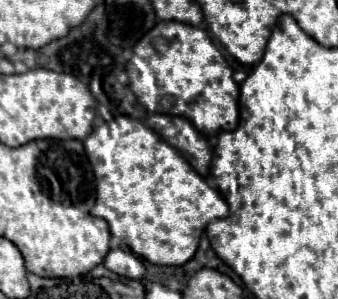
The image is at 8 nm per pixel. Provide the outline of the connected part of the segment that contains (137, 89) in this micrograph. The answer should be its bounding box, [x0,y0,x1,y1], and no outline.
[126,21,240,136]

